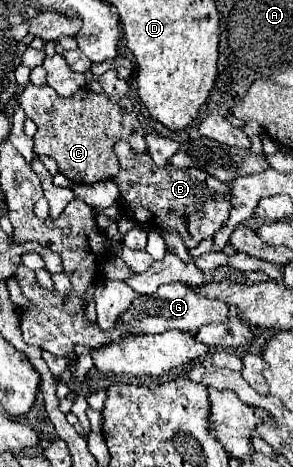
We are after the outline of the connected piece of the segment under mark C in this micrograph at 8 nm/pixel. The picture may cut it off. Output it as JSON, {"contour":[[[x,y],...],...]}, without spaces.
{"contour":[[[27,84],[23,94],[19,96],[19,104],[25,110],[27,118],[31,118],[37,124],[37,134],[33,138],[35,152],[39,156],[53,158],[59,166],[59,172],[77,184],[93,184],[93,182],[109,180],[119,172],[119,166],[113,154],[113,146],[117,140],[129,142],[135,152],[145,152],[147,144],[145,144],[143,132],[145,136],[159,134],[177,142],[181,140],[179,136],[183,134],[183,132],[171,132],[165,126],[159,126],[159,122],[151,120],[147,114],[147,108],[139,102],[135,90],[131,90],[119,102],[111,102],[107,94],[95,94],[87,88],[75,92],[69,98],[63,98],[63,96],[57,96],[55,90],[51,90],[49,86]]]}

